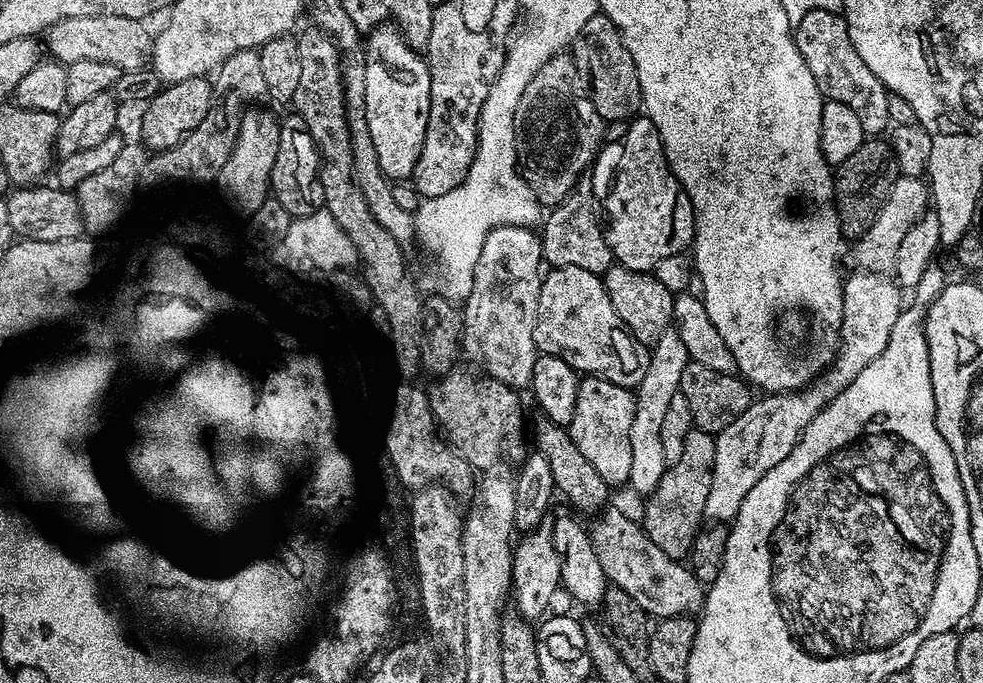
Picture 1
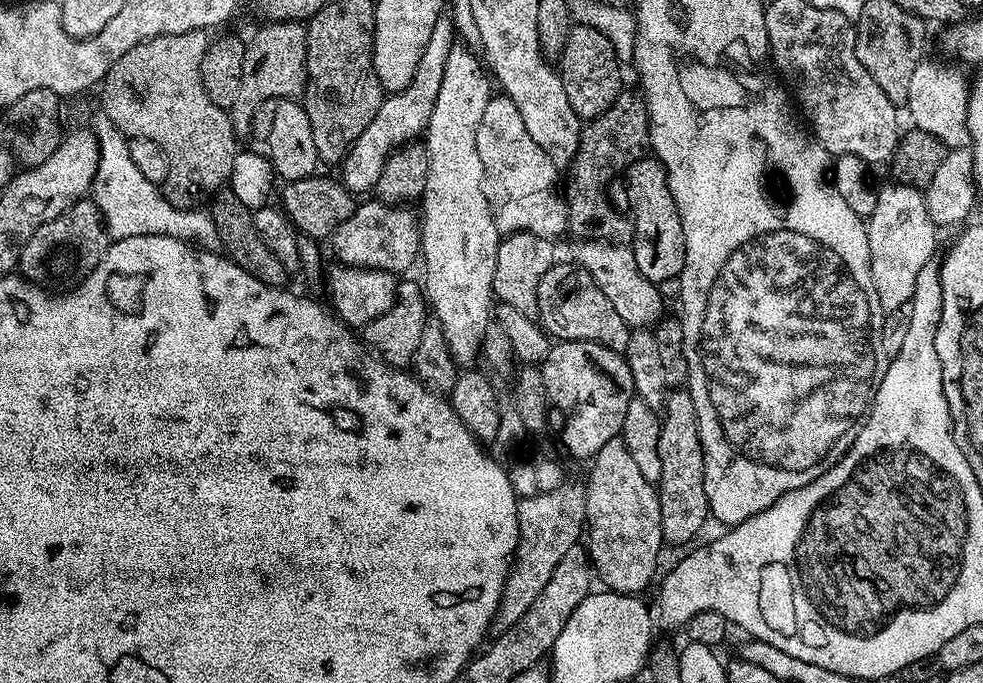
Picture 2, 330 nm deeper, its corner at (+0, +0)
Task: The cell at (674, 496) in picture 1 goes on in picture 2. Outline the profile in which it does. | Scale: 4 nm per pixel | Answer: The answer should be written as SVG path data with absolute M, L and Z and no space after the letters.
M676 388L667 393L660 422L658 458L662 458L662 474L658 481L662 534L665 545L691 545L704 519L709 519L708 499L704 485L704 451L700 445L697 415L687 389Z

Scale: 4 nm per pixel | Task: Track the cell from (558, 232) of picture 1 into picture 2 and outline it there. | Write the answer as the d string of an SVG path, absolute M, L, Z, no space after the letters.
M621 91L619 98L612 103L610 110L606 110L598 118L587 121L581 127L580 141L576 157L572 160L568 176L568 192L566 188L566 203L568 206L568 232L576 235L577 241L582 240L605 240L611 244L631 245L634 231L631 219L624 216L608 201L608 183L619 177L635 160L641 160L649 155L650 145L648 142L648 108L644 104L643 95L635 91Z

